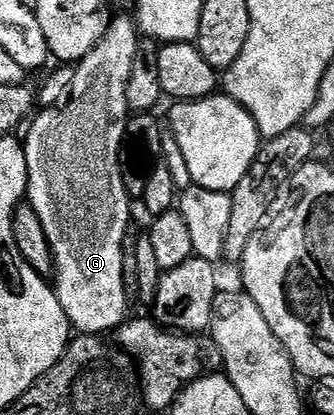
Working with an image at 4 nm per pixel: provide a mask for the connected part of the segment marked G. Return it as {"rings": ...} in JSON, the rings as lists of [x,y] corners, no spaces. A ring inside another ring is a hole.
{"rings":[[[117,16],[112,24],[108,26],[108,30],[103,39],[101,39],[97,45],[92,48],[91,51],[75,66],[76,74],[74,75],[74,83],[70,87],[68,96],[64,98],[61,104],[55,107],[41,108],[39,112],[35,114],[34,120],[31,124],[27,126],[27,129],[29,128],[28,138],[25,136],[22,141],[24,150],[26,151],[26,163],[28,164],[27,200],[34,207],[34,211],[38,211],[38,219],[42,219],[42,227],[46,231],[46,237],[52,247],[54,278],[56,277],[56,281],[54,280],[56,297],[62,303],[62,311],[66,311],[68,322],[71,323],[73,330],[79,331],[84,335],[111,334],[113,331],[119,329],[129,316],[128,305],[130,305],[130,298],[126,295],[126,287],[122,283],[122,251],[124,250],[124,242],[129,236],[128,216],[132,213],[133,202],[130,200],[126,187],[122,183],[120,155],[122,152],[122,146],[125,144],[123,141],[126,141],[128,122],[130,120],[130,110],[126,103],[126,83],[130,79],[130,71],[132,70],[132,64],[136,58],[137,44],[138,26],[135,20],[133,20],[131,16]]]}

